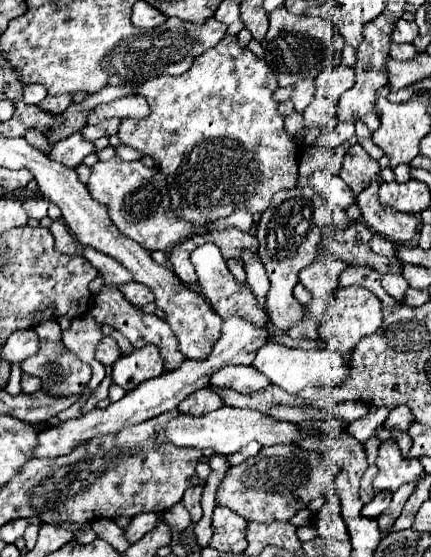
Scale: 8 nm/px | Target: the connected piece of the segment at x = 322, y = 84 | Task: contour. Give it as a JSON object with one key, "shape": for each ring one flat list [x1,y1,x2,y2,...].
{"shape":[[339,64,333,70,323,70,315,78,315,98,305,108,305,126,335,128,337,126,337,102,345,90,349,90,355,82,355,72,351,66]]}

